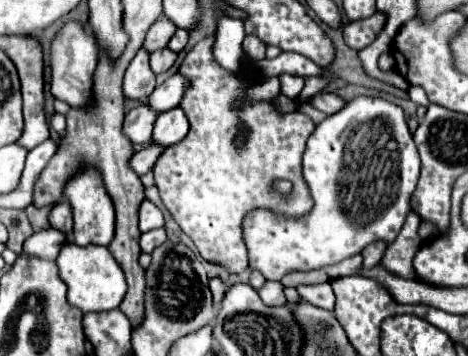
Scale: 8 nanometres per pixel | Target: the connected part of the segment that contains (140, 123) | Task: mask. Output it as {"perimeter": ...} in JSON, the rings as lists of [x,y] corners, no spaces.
{"perimeter":[[[141,104],[125,116],[123,132],[129,136],[129,140],[133,144],[143,144],[145,146],[153,140],[151,134],[153,134],[155,120],[157,120],[157,112],[153,112],[153,108],[149,108],[147,104]]]}

